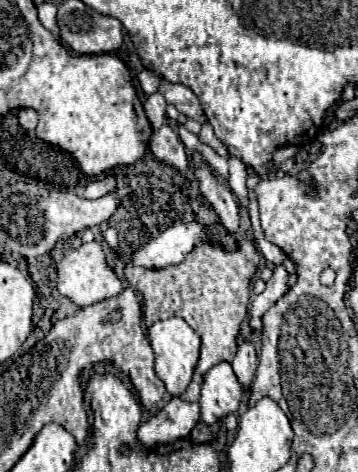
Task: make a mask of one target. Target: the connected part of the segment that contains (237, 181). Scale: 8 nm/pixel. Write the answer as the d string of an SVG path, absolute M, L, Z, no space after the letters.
M228 156L228 166L230 166L230 176L228 176L228 184L232 188L232 192L240 198L242 206L248 206L248 188L246 188L246 164L236 158L236 156Z

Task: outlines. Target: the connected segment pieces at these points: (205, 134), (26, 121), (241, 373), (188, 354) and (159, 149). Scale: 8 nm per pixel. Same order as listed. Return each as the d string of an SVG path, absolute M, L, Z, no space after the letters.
M204 122L204 124L202 124L202 130L200 130L198 138L200 138L200 142L204 142L204 144L212 146L212 148L214 148L214 152L216 152L216 154L220 154L222 158L226 158L226 156L228 156L228 154L226 154L224 144L214 136L214 130L212 130L212 126L210 126L208 122Z
M22 108L20 112L18 112L18 120L20 120L20 124L22 124L22 128L24 130L34 130L36 128L36 124L38 124L38 114L30 108Z
M242 342L238 346L238 354L232 360L232 368L234 368L242 388L248 390L252 386L252 380L254 380L256 368L258 368L258 356L256 356L256 350L250 342Z
M168 318L168 320L154 322L148 328L148 340L152 344L154 358L156 358L154 360L156 376L164 382L170 396L180 396L192 380L194 366L200 354L200 336L186 324L184 318Z
M164 124L162 128L156 128L152 132L150 150L164 164L170 164L170 166L174 166L178 170L186 170L188 168L186 148L184 148L180 136L168 124Z

